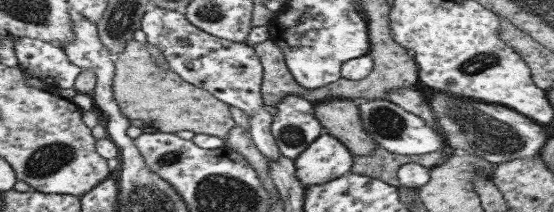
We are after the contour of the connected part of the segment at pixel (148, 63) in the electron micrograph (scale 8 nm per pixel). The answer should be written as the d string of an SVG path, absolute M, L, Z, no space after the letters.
M135 40L126 43L124 50L116 56L114 61L115 76L112 82L112 94L114 94L114 99L116 99L116 104L118 104L121 114L126 116L128 120L144 121L148 128L154 128L166 133L190 130L196 135L212 135L222 139L226 144L228 132L235 128L235 123L230 113L230 105L220 102L218 98L210 95L210 92L187 83L174 70L157 67L157 62L153 59L148 43L140 43Z

